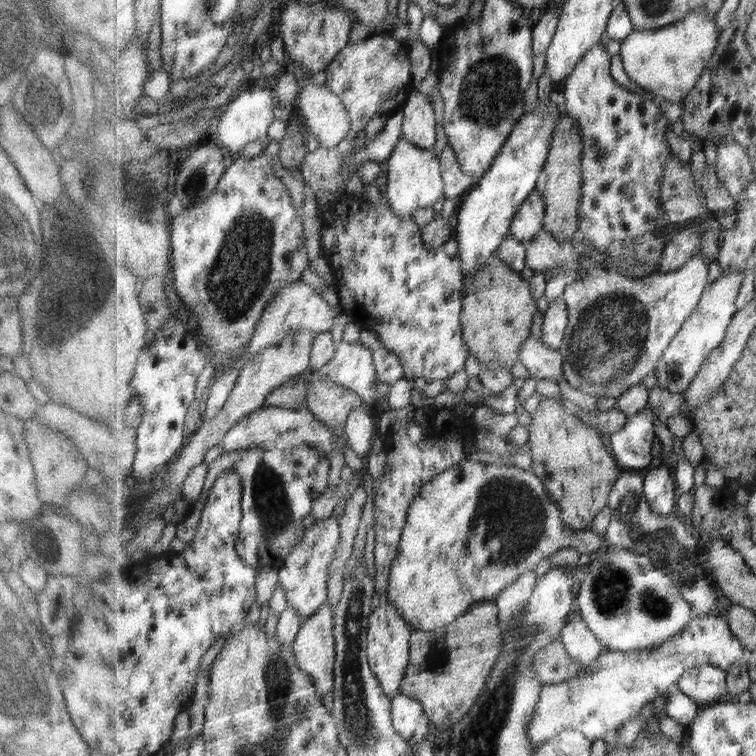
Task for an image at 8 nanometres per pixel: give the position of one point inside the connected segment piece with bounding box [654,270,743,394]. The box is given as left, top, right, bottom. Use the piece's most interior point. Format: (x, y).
(705, 330)

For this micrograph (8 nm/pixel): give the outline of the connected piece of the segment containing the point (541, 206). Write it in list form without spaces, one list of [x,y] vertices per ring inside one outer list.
[[[535,190],[520,206],[513,220],[510,235],[521,242],[527,242],[544,228],[545,197]]]

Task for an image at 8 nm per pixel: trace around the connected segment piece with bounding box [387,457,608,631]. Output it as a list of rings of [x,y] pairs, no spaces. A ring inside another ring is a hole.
[[[468,458],[467,460],[457,463],[455,466],[445,470],[440,475],[432,478],[421,487],[420,494],[413,500],[408,512],[408,522],[404,526],[402,539],[400,540],[400,550],[397,558],[391,567],[390,585],[387,587],[388,600],[392,601],[398,608],[398,611],[405,620],[408,620],[409,627],[415,630],[431,631],[442,626],[449,627],[457,619],[470,611],[470,608],[477,603],[494,602],[496,596],[500,595],[506,588],[509,588],[516,582],[520,576],[523,576],[530,570],[535,570],[541,562],[549,558],[551,554],[555,554],[557,550],[567,547],[575,548],[579,554],[588,552],[592,558],[605,552],[608,547],[606,537],[598,532],[585,532],[569,528],[564,523],[563,517],[560,515],[560,505],[549,496],[548,489],[545,488],[544,481],[532,469],[518,468],[516,471],[503,465],[501,461],[488,458]]]

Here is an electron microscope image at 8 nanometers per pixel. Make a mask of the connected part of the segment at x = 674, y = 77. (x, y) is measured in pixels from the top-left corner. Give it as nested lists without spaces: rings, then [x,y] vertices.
[[[694,10],[683,20],[648,31],[633,31],[619,51],[626,74],[655,98],[682,105],[708,65],[720,43],[716,19],[704,10]]]

